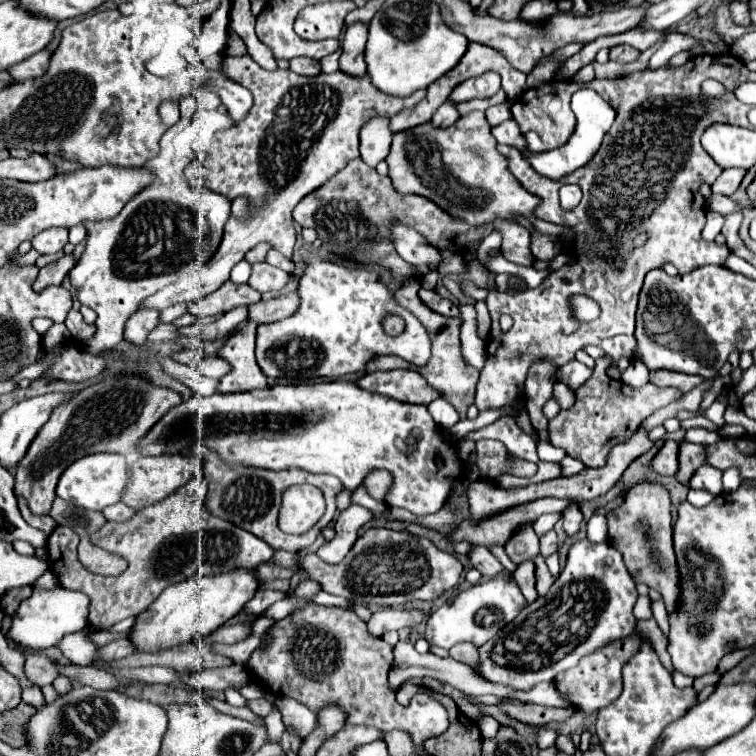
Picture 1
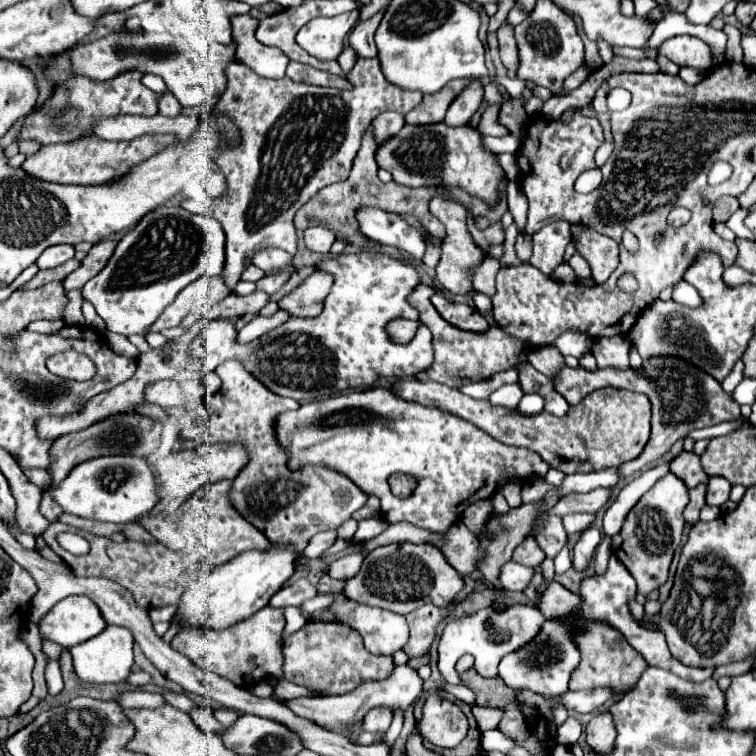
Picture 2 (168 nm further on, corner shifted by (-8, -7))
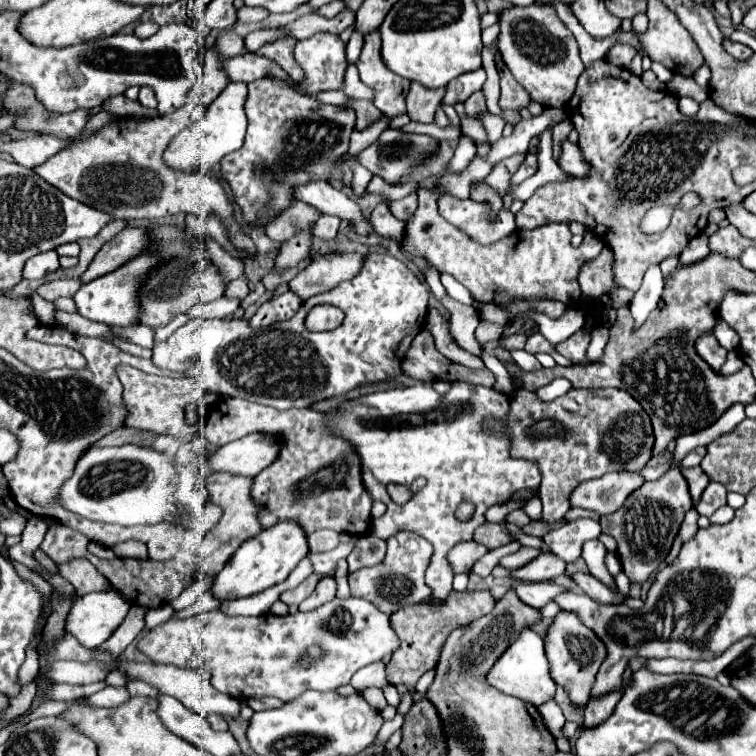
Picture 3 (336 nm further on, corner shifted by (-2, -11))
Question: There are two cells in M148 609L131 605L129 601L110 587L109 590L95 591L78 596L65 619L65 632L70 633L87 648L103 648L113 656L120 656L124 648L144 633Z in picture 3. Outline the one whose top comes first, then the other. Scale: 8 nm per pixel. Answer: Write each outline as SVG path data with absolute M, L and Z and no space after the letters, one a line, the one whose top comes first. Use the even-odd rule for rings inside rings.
M113 587L109 590L85 593L74 600L65 619L65 632L74 636L84 647L101 648L102 643L122 625L130 606L131 603Z
M131 605L122 625L112 633L112 636L105 643L102 643L101 648L111 652L113 656L120 656L125 647L128 647L134 639L144 633L144 617L147 613L147 608Z

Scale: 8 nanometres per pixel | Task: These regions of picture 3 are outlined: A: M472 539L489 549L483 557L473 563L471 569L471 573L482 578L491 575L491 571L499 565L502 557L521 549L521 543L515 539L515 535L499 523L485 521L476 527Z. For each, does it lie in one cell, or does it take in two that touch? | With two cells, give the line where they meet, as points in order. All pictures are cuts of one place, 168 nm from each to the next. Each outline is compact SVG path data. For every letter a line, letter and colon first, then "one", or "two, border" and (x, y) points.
A: two, border (515, 540), (502, 544), (489, 550)

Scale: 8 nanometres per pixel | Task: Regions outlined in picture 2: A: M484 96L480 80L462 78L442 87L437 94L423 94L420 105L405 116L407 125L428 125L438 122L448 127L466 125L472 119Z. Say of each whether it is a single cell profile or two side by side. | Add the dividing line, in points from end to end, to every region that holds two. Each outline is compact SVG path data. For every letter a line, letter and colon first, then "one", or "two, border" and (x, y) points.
A: two, border (475, 79), (447, 107), (447, 111), (442, 119), (443, 121)

